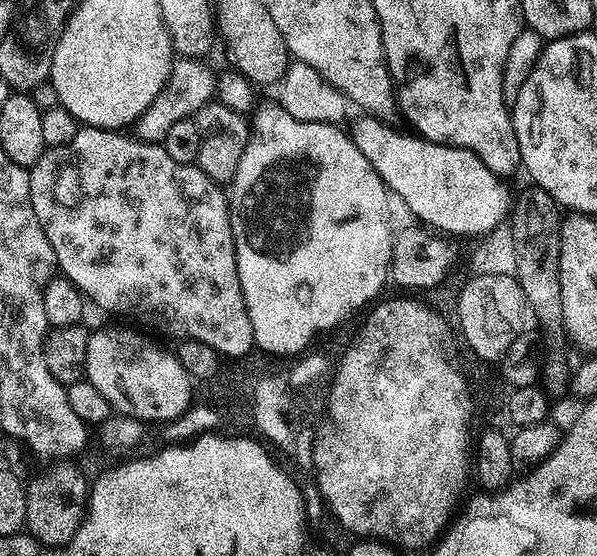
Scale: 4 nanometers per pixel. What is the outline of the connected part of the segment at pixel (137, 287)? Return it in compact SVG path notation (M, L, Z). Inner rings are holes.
M83 127L77 135L73 135L73 143L56 149L44 149L41 159L30 166L29 195L33 203L33 211L37 215L37 223L41 223L41 231L45 231L45 239L49 239L49 247L53 247L53 255L58 272L71 280L83 292L84 298L91 301L99 309L107 313L116 313L119 317L132 317L134 324L148 325L159 333L174 339L186 339L205 343L219 353L220 358L243 359L250 349L256 348L253 335L253 323L249 323L249 315L245 307L245 295L241 291L241 279L237 271L237 255L235 240L231 226L231 206L226 192L221 190L220 182L209 179L199 170L198 164L186 165L176 163L165 151L162 144L140 141L134 136L114 129L97 129Z

